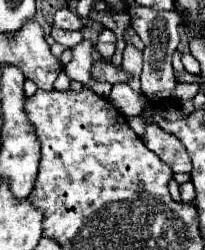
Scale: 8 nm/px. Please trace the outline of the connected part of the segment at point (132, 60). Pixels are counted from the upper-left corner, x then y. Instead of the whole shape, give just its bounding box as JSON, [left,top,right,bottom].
[122,44,142,90]

